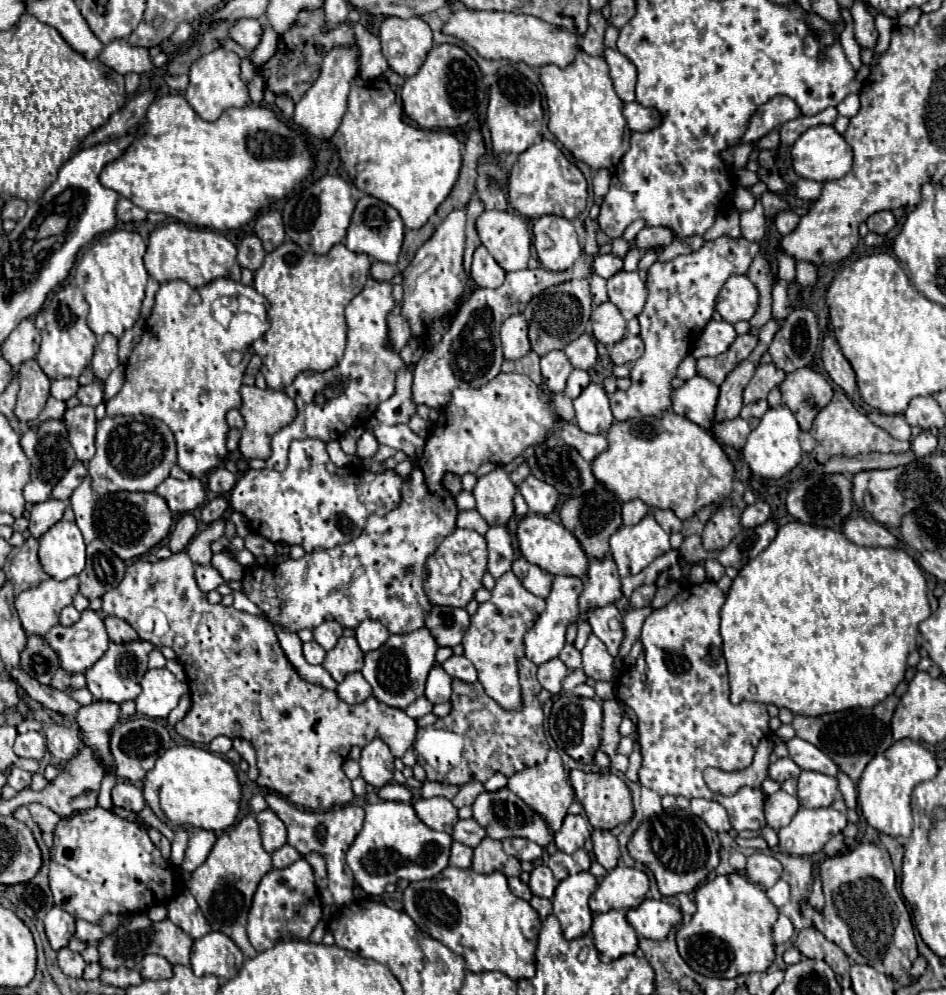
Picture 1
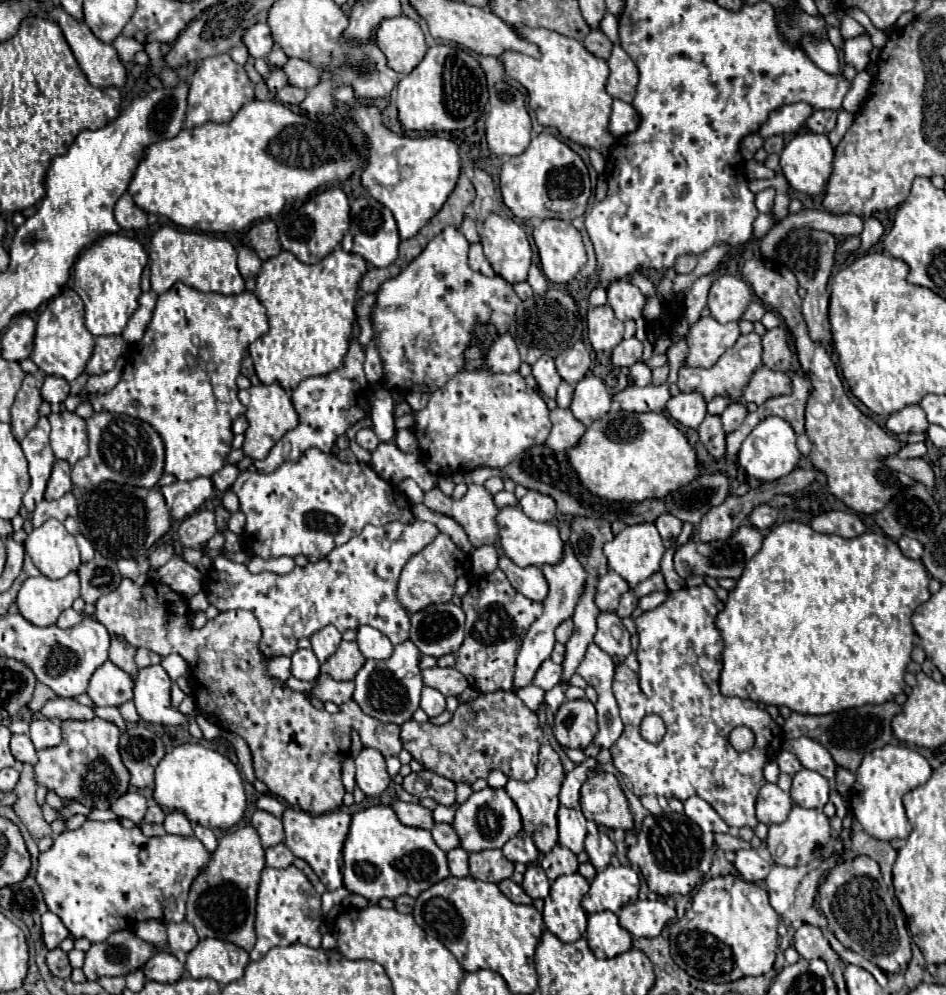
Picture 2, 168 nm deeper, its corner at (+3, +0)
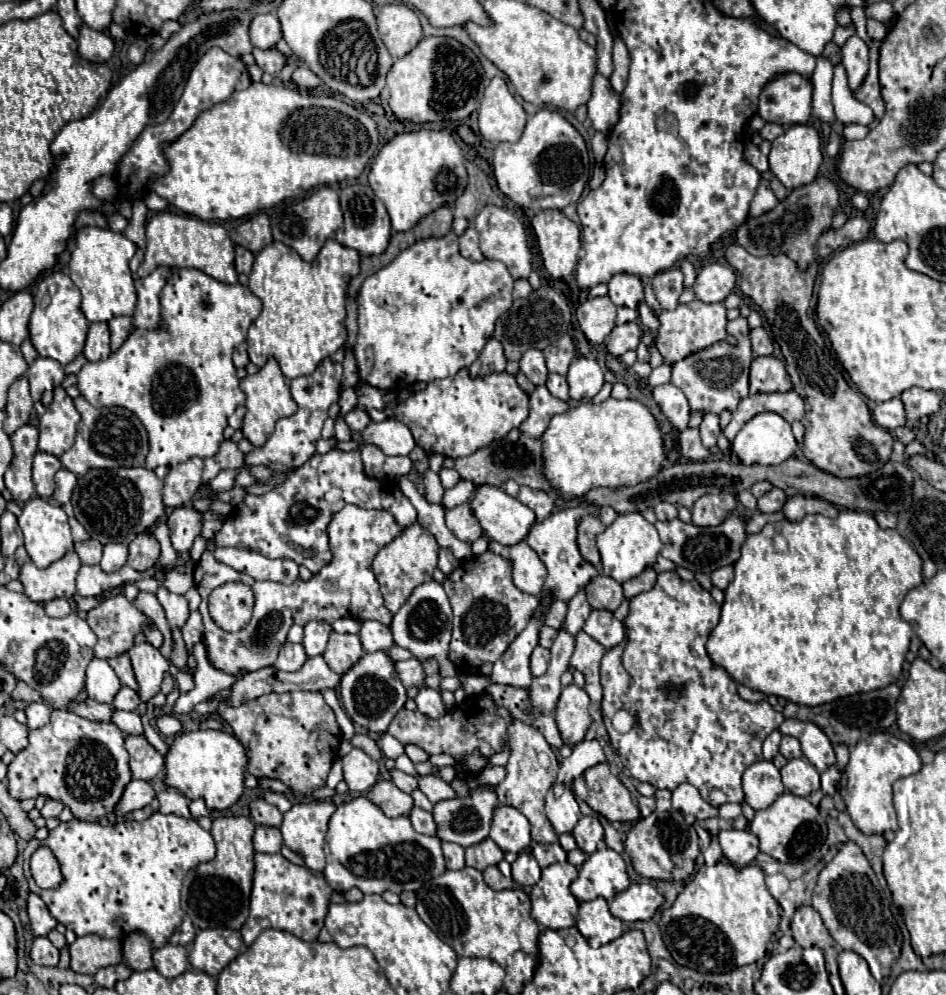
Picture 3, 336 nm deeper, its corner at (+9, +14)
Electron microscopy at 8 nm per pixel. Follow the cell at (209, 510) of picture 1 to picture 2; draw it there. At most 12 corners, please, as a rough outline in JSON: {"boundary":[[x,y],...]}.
{"boundary":[[199,510],[179,524],[183,548],[203,548],[217,532],[215,514]]}

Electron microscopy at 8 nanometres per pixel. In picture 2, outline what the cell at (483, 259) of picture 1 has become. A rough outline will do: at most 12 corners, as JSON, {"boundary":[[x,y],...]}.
{"boundary":[[471,244],[469,266],[489,278],[495,276],[481,244]]}

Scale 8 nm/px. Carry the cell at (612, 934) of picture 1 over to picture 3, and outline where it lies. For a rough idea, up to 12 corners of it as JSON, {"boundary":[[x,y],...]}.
{"boundary":[[603,898],[579,906],[577,928],[587,940],[607,944],[623,922]]}

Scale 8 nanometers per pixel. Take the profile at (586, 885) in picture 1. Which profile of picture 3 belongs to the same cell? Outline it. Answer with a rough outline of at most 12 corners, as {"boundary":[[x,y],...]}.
{"boundary":[[555,862],[533,886],[531,916],[551,930],[575,924],[577,868]]}

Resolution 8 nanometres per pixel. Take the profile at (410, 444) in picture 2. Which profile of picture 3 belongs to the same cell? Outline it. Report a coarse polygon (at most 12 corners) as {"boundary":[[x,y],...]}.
{"boundary":[[395,418],[353,434],[389,456],[415,448],[411,430]]}

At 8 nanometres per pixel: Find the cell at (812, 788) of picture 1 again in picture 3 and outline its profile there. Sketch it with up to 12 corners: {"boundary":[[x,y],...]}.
{"boundary":[[805,758],[781,768],[785,788],[795,796],[819,790],[819,772]]}

